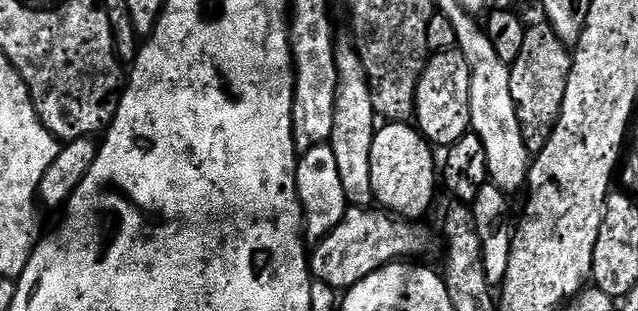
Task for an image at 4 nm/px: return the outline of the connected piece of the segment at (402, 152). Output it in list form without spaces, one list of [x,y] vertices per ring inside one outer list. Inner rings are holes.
[[[387,122],[379,126],[372,141],[372,193],[374,203],[395,217],[418,221],[426,210],[433,208],[435,148],[417,126],[409,122]]]

